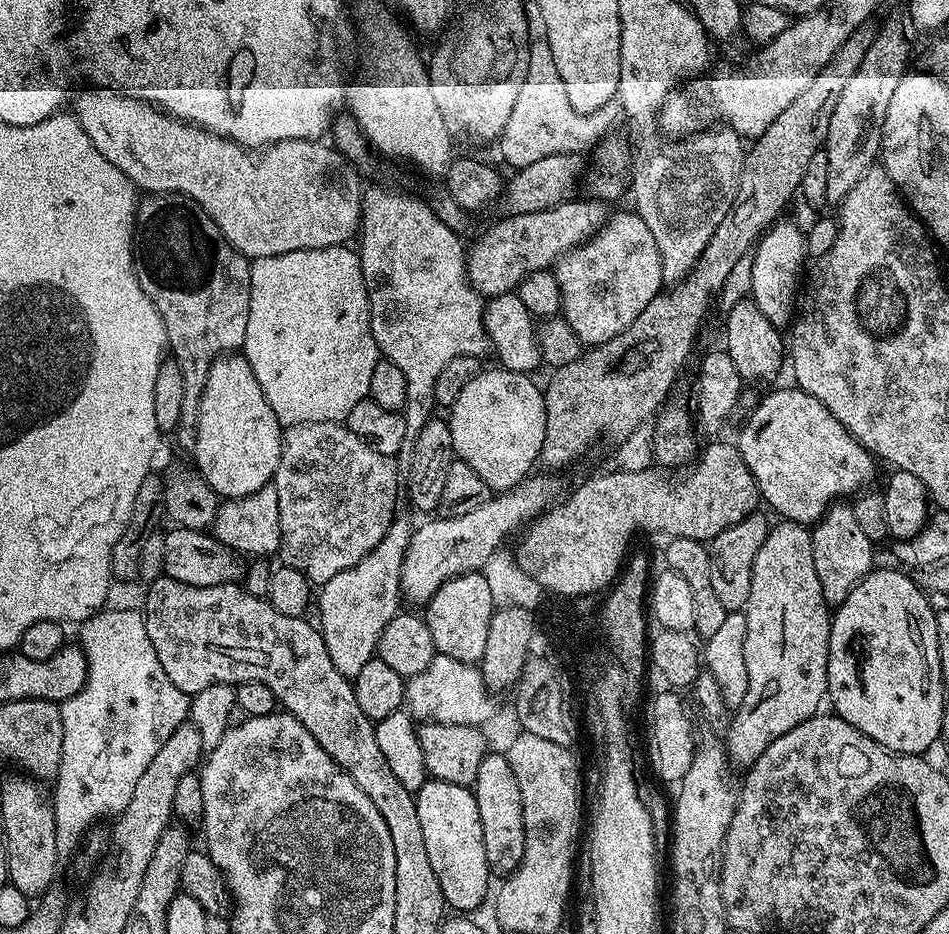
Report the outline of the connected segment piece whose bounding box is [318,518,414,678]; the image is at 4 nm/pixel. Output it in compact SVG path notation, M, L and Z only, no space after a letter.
M403 518L393 520L382 542L378 542L378 546L374 546L374 550L370 550L370 554L366 554L362 562L350 566L350 570L342 570L342 574L334 574L334 578L330 578L319 589L318 627L326 642L330 662L334 662L338 674L355 678L361 672L362 666L366 666L366 662L370 662L377 655L376 647L382 630L386 630L397 612L401 611L400 580L413 531L413 525L408 525Z

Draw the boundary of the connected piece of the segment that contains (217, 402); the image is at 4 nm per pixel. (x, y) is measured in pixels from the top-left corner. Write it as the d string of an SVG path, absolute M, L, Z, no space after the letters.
M225 354L212 364L198 410L194 467L224 500L249 496L273 483L284 445L280 419L270 410L251 363L241 356Z

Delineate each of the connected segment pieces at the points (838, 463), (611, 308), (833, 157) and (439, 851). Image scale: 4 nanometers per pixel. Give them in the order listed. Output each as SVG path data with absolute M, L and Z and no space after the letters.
M795 386L770 393L749 414L748 421L740 428L738 447L750 474L756 479L763 503L768 503L777 512L777 517L805 526L821 520L833 504L865 491L875 478L878 465L877 457L866 451L842 426L842 422L838 422L822 402L818 402L818 398Z
M636 211L620 212L609 215L608 220L598 231L579 248L571 248L562 259L554 265L554 273L561 290L560 312L565 322L570 326L580 340L581 345L595 346L622 334L646 306L665 287L662 278L662 262L658 254L658 246L654 236L650 234L650 226L642 222Z
M892 20L881 32L879 29L873 35L872 45L862 58L862 66L858 66L854 78L850 78L850 83L842 89L838 106L834 106L823 147L828 161L825 198L829 205L839 205L881 155L890 98L905 79L904 67L908 64L908 51L912 48L908 41L910 28L905 21L904 24L900 20Z
M430 778L415 793L415 797L418 819L422 821L422 834L426 838L426 855L438 878L438 886L442 886L445 905L457 913L472 914L490 896L486 842L482 842L482 818L478 818L475 791L454 782Z

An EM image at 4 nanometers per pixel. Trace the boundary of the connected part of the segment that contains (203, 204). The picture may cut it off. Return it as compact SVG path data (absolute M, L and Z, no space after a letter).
M88 90L92 92L75 93L74 104L76 100L76 109L74 115L76 121L86 130L86 138L94 142L98 154L102 158L114 162L122 174L132 184L135 184L141 193L151 194L153 192L174 192L182 196L188 196L192 203L204 211L209 218L216 223L218 230L222 230L224 240L230 242L232 246L238 249L244 256L257 260L258 258L270 258L278 254L290 254L294 250L318 250L319 248L329 248L330 246L344 246L349 243L352 235L357 235L360 228L360 202L362 199L362 183L357 165L352 164L338 149L328 142L320 140L283 140L277 144L270 144L263 151L249 150L240 144L235 144L232 140L227 140L225 136L219 136L213 132L206 131L205 128L197 128L195 124L185 124L183 120L178 120L168 113L160 111L150 103L143 100L133 100L125 98L112 90Z

